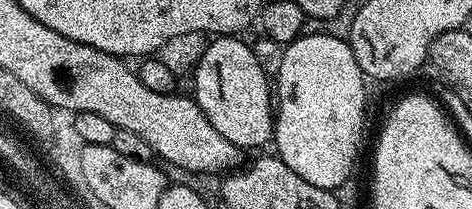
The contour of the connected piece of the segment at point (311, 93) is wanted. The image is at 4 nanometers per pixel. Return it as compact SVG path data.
M309 31L294 39L290 45L284 46L282 53L285 54L282 55L281 62L277 65L277 77L275 73L273 141L275 146L277 145L277 149L275 149L276 156L280 157L283 163L287 163L287 167L291 167L291 171L295 171L295 175L299 175L299 179L307 179L307 183L311 183L320 189L336 191L343 182L354 176L353 164L357 161L357 148L361 145L361 128L365 125L365 84L367 84L367 78L362 73L353 54L353 49L344 36L332 37L329 33L312 33L312 31Z

